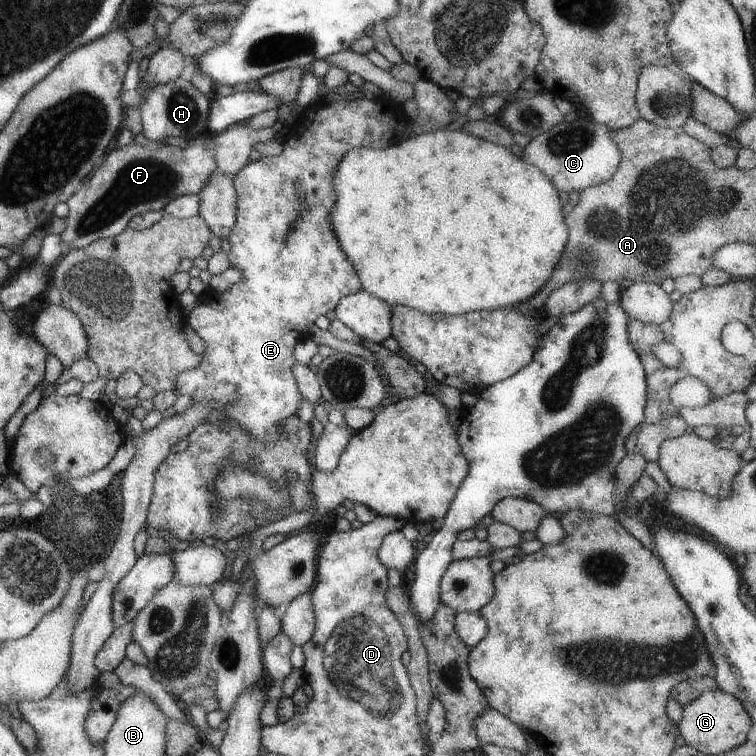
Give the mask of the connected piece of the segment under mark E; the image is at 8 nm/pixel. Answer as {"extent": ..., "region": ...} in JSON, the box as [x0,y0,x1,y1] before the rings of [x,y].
{"extent":[175,77,455,444],"region":[[[419,77],[412,84],[413,86],[413,102],[415,102],[415,108],[417,108],[417,114],[415,118],[409,118],[404,114],[404,110],[401,105],[396,105],[390,98],[375,98],[372,100],[367,99],[365,96],[357,98],[337,98],[333,100],[331,104],[324,105],[318,103],[307,107],[302,110],[299,118],[295,123],[294,136],[289,135],[285,143],[282,144],[282,149],[277,156],[262,156],[256,161],[248,161],[243,168],[240,168],[234,175],[230,176],[232,179],[232,185],[236,196],[236,215],[235,224],[227,236],[229,242],[229,252],[226,253],[229,260],[229,264],[233,268],[237,268],[243,278],[235,284],[227,287],[223,292],[217,292],[214,290],[208,290],[196,298],[196,305],[186,316],[189,326],[196,332],[197,336],[203,340],[203,352],[199,354],[199,364],[195,368],[189,370],[183,370],[177,374],[175,379],[175,389],[179,392],[179,395],[191,396],[193,403],[197,402],[211,402],[213,408],[209,412],[209,416],[205,418],[206,422],[233,422],[237,424],[241,430],[245,430],[249,436],[257,438],[263,444],[271,444],[271,442],[277,442],[279,440],[279,434],[281,434],[281,426],[283,426],[283,418],[287,416],[294,416],[301,404],[302,396],[299,394],[299,390],[295,386],[293,375],[291,374],[291,368],[293,363],[296,362],[293,359],[293,346],[297,342],[305,337],[307,326],[314,324],[317,316],[325,314],[330,310],[334,310],[337,306],[337,302],[354,292],[359,292],[362,289],[360,280],[357,273],[353,268],[351,262],[347,260],[347,256],[343,254],[337,238],[335,238],[335,232],[333,232],[333,226],[329,222],[329,214],[335,206],[335,192],[331,188],[331,174],[333,170],[337,168],[339,160],[343,158],[343,155],[349,150],[354,148],[368,148],[368,149],[380,149],[389,146],[391,143],[397,142],[399,139],[418,135],[419,133],[426,133],[427,131],[436,131],[437,129],[448,128],[446,124],[451,122],[451,113],[455,111],[451,102],[448,99],[446,91],[440,86],[437,86],[431,80]]]}

